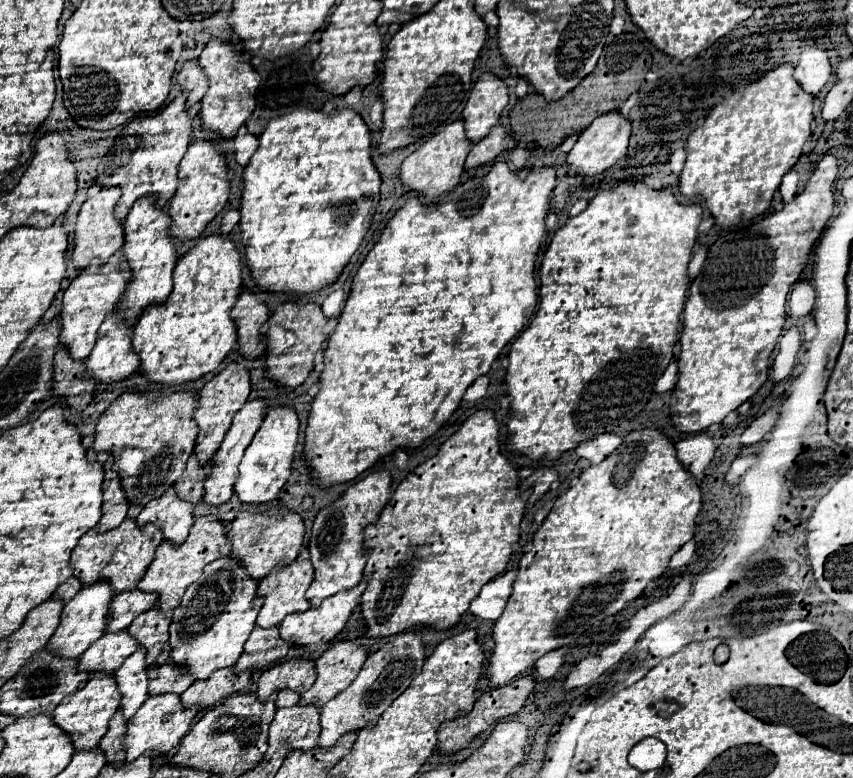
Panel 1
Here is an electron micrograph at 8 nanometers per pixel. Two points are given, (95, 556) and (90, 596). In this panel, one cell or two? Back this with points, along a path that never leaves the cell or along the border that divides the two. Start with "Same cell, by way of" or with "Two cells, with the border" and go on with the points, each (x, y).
Two cells, with the border (81, 587), (92, 586), (92, 584), (97, 584), (98, 582), (105, 582), (109, 584), (109, 587), (112, 587), (113, 595)

